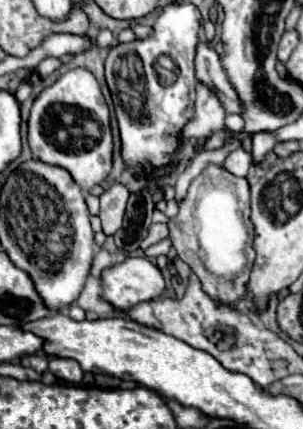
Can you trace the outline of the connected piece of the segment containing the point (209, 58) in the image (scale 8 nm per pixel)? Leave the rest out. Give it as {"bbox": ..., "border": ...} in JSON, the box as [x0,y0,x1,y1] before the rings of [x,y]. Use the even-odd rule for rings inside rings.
{"bbox":[195,43,245,113],"border":[[[211,43],[197,45],[195,71],[197,71],[197,79],[207,83],[215,91],[215,95],[221,99],[221,103],[227,111],[231,111],[231,113],[245,111],[245,107],[241,105],[241,97],[237,97],[237,89],[233,89],[233,85],[229,85],[229,77],[225,77],[225,71],[219,63],[219,55],[211,47]]]}

